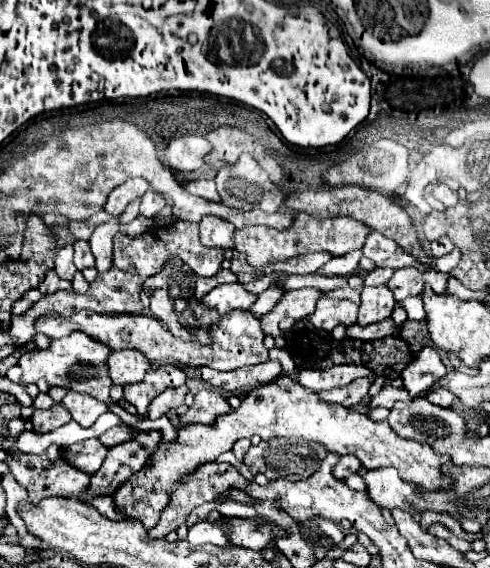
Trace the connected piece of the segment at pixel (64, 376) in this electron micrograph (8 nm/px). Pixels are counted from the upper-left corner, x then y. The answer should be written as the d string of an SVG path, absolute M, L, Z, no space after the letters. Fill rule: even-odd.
M75 331L65 339L51 341L49 349L33 349L23 353L23 357L19 359L19 365L23 369L21 385L35 383L37 379L47 379L49 385L63 385L71 391L89 393L91 397L109 403L109 391L113 385L109 381L109 373L105 371L105 359L109 355L111 355L109 347L97 343L95 339L89 339L89 335L81 335L79 331Z

